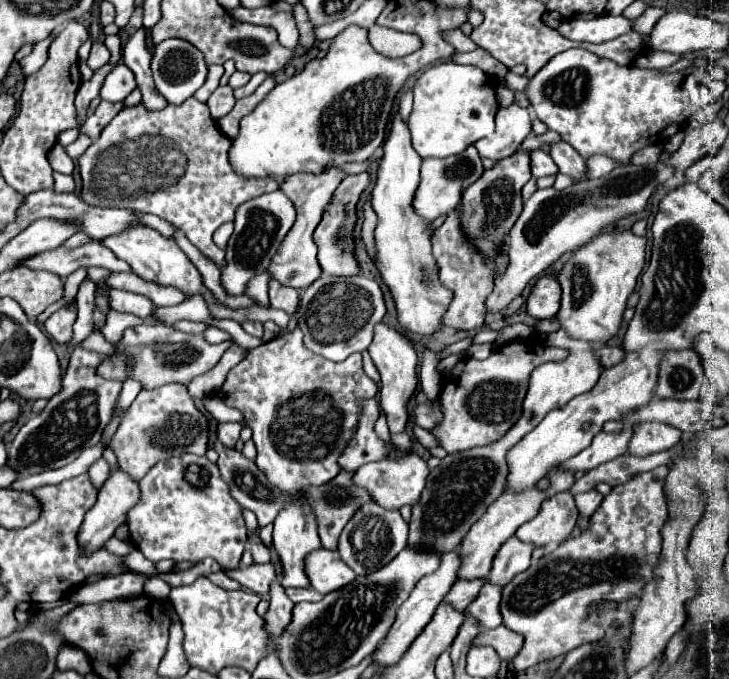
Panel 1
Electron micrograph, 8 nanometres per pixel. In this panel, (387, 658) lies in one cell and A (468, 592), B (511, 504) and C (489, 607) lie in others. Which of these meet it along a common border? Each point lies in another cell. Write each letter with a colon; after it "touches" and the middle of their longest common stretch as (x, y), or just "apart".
A: touches (449, 590)
B: touches (460, 563)
C: apart

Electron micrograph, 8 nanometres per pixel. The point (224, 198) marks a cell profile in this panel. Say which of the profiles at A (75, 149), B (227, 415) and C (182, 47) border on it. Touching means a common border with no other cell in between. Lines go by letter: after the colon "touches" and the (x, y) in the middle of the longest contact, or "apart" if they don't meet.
A: touches (85, 149)
B: apart
C: touches (182, 102)

